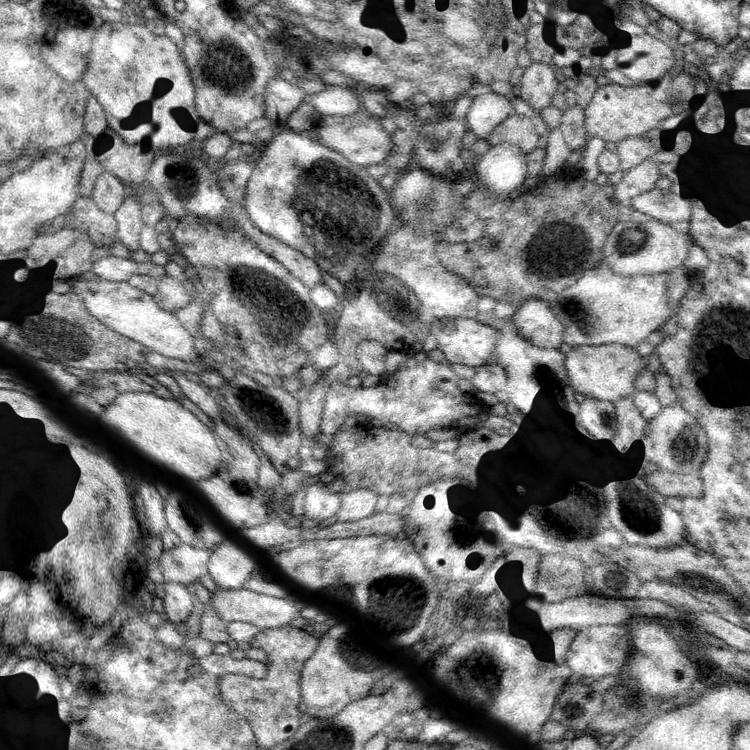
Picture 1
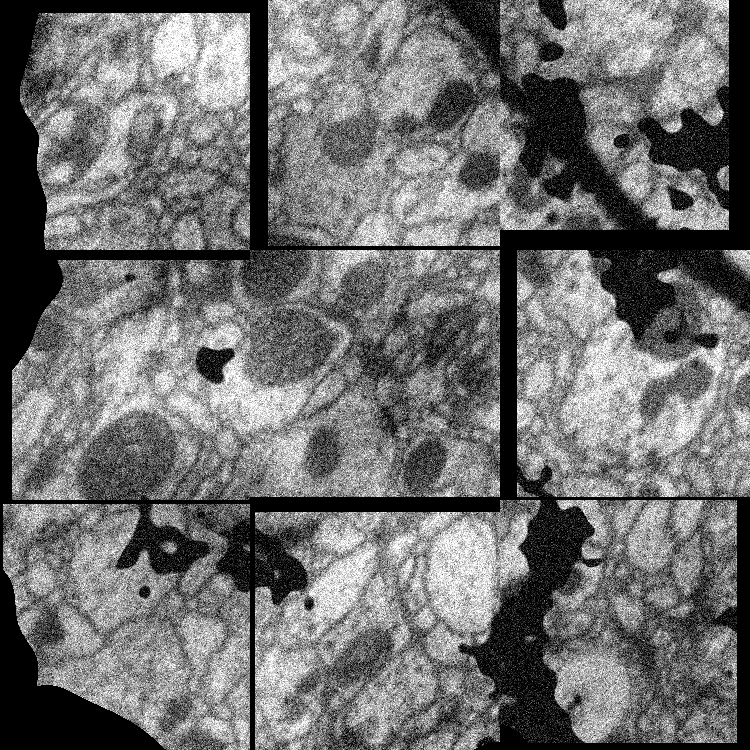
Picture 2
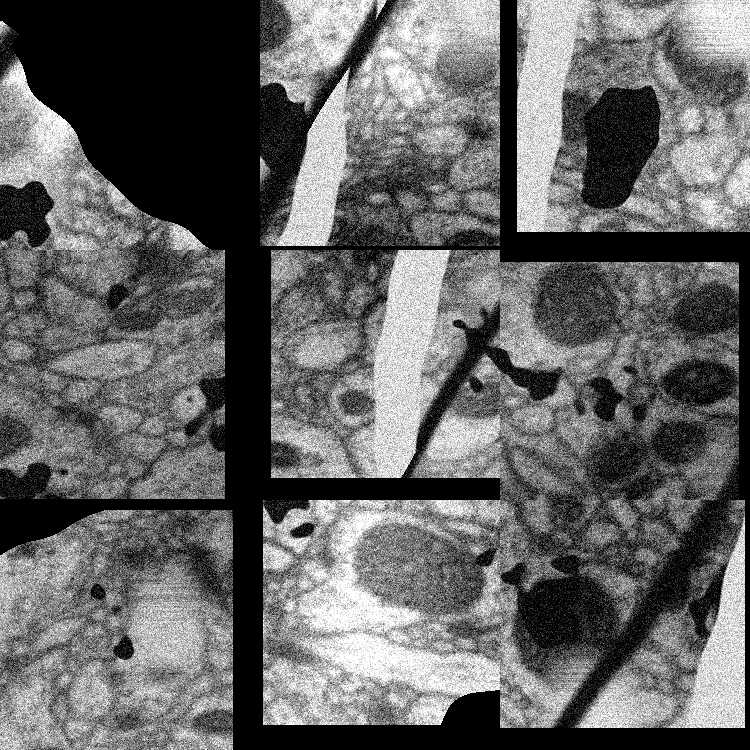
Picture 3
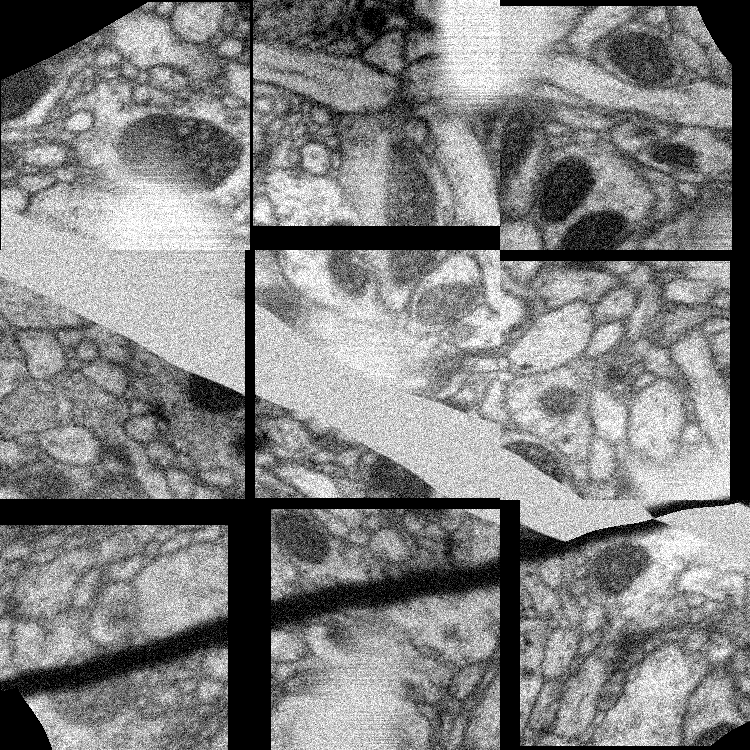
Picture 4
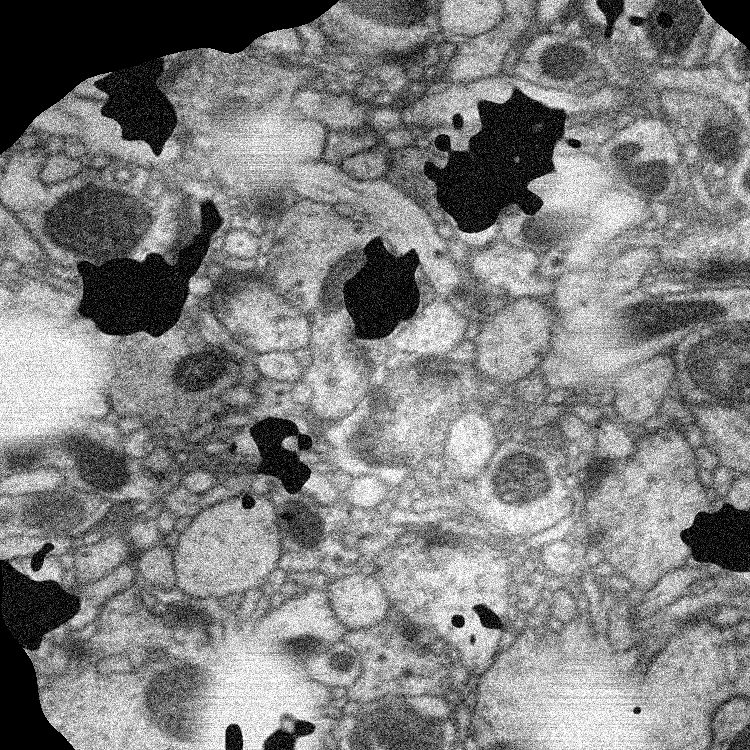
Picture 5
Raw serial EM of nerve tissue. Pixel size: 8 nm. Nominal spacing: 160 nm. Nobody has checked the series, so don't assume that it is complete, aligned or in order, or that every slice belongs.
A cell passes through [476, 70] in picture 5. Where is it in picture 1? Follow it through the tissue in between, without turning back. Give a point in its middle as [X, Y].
[615, 114]

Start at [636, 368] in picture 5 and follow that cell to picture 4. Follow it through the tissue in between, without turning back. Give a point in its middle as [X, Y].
[656, 418]

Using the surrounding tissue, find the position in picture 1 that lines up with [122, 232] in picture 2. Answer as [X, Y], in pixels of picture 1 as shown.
[490, 34]

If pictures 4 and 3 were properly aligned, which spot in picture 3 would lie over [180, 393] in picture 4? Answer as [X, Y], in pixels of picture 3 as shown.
[51, 435]

